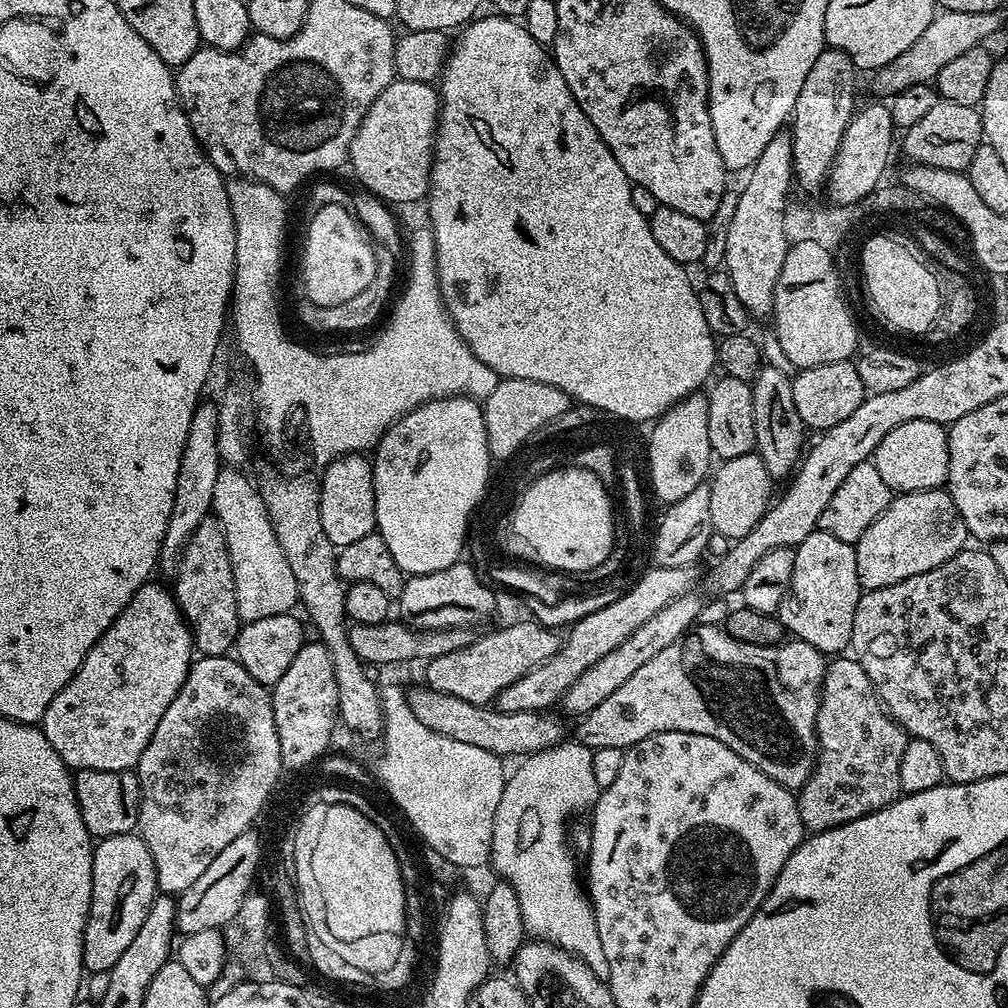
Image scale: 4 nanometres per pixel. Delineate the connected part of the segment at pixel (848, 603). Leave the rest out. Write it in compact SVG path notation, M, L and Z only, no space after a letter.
M814 531L806 542L797 546L794 554L794 574L790 578L788 593L778 609L780 621L784 623L785 633L791 634L795 639L814 646L825 654L840 654L849 647L852 642L854 630L854 610L858 610L860 593L862 591L858 582L858 562L856 561L855 547L840 539L834 538L834 534L826 534L822 531Z

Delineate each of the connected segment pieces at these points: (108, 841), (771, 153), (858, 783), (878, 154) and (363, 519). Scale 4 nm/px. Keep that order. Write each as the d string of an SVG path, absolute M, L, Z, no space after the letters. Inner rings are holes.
M136 832L105 836L92 849L92 901L84 927L85 973L108 972L130 947L158 895L154 858Z
M781 130L766 142L766 150L758 154L758 162L754 162L747 173L748 185L734 200L734 218L727 231L726 254L723 271L728 273L734 286L734 294L748 312L749 317L771 317L774 306L774 290L778 286L778 274L782 274L782 262L786 262L786 254L790 243L786 238L783 225L784 212L790 207L788 191L794 188L792 170L792 133Z
M836 658L836 660L827 665L824 670L824 684L820 687L820 705L818 706L818 718L816 719L816 767L812 769L810 778L804 784L803 788L798 792L798 803L800 806L800 817L804 823L805 829L809 833L825 832L831 828L842 826L846 822L854 822L858 818L862 818L866 814L874 814L878 810L890 807L895 800L900 799L902 793L900 791L900 775L902 774L902 753L905 752L909 742L909 735L892 719L888 714L888 709L884 707L880 701L880 695L874 690L874 686L870 682L870 678L866 678L866 670L862 670L862 666L855 658L847 658L848 660L840 660L844 658Z
M887 103L868 104L863 108L864 105L846 126L832 168L828 171L826 193L833 205L858 202L881 186L885 179L884 171L892 156L892 109Z
M351 452L349 456L339 456L323 465L324 477L319 477L320 517L326 538L339 550L366 538L366 534L376 531L376 507L374 506L374 474L372 461L367 455Z

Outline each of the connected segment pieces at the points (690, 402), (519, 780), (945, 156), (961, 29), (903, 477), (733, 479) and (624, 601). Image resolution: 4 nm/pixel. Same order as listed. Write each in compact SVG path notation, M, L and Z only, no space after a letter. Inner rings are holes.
M693 394L679 400L651 428L652 433L648 440L646 438L646 459L652 475L652 492L661 500L661 505L667 506L686 498L686 494L705 483L709 475L708 463L713 463L714 457L708 429L707 395Z
M561 742L555 744L553 748L543 748L540 752L533 752L532 755L523 757L519 761L520 764L516 768L516 773L509 775L504 781L504 789L502 790L501 802L498 804L497 813L494 814L494 828L492 840L492 853L490 864L496 867L496 872L503 883L509 884L518 894L518 906L522 906L522 918L524 919L524 927L537 940L547 940L550 944L556 944L562 950L573 952L580 959L585 960L590 966L590 970L594 970L594 974L603 981L608 979L608 963L606 962L606 953L602 950L602 941L598 938L598 926L596 925L596 916L592 913L592 905L589 897L586 895L585 889L576 881L576 860L573 849L570 847L570 836L566 831L566 825L573 819L571 818L575 812L591 809L595 805L596 799L602 791L602 784L596 781L596 760L593 749L587 748L586 745L579 742Z
M937 99L933 108L915 126L906 129L903 136L904 152L911 163L964 172L970 166L970 158L974 158L974 150L984 140L984 119L976 108Z
M947 10L937 11L936 17L922 30L922 38L910 46L910 50L898 54L894 62L890 62L884 68L875 69L872 80L872 88L876 92L881 92L884 98L891 98L897 92L906 90L906 86L918 86L935 81L938 70L942 66L947 66L953 60L966 50L979 48L1004 24L1003 11L995 12L949 12Z
M902 422L902 426L894 426L886 438L876 447L874 463L882 482L890 486L893 493L917 492L941 487L948 478L948 434L945 425L934 422Z
M759 452L741 454L738 458L730 458L719 465L720 469L710 476L710 522L713 533L717 537L725 536L725 541L741 540L768 513L770 501L773 499L772 475L766 470L766 462L762 462Z
M649 567L649 572L640 576L640 581L633 588L628 588L617 600L601 603L599 608L593 608L590 614L580 617L567 629L568 637L563 637L561 646L546 662L542 662L534 670L530 670L518 682L510 682L506 690L496 695L494 704L501 712L546 712L555 709L560 699L594 666L600 658L606 658L610 650L618 650L638 626L648 619L654 618L658 610L670 606L670 602L679 596L689 595L696 584L696 568L657 568Z

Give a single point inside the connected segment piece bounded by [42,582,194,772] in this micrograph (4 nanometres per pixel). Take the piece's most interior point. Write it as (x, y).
(103, 718)

